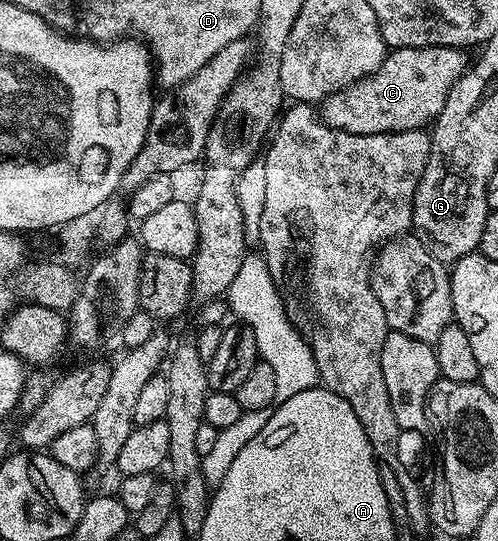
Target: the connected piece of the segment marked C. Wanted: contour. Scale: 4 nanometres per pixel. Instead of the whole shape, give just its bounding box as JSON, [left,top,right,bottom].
[320,46,468,136]

